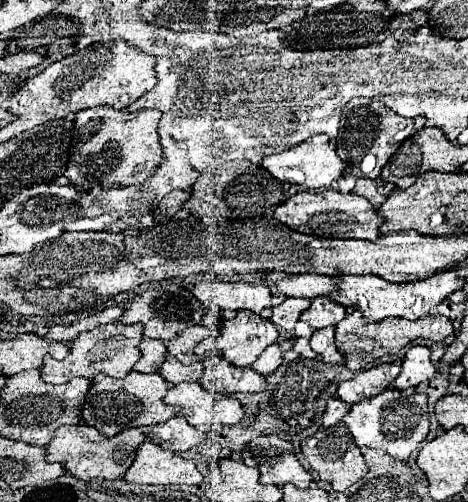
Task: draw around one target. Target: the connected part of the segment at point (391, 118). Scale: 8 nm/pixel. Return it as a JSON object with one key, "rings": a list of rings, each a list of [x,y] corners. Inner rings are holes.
{"rings":[[[371,100],[367,106],[359,106],[349,110],[349,106],[345,108],[345,114],[341,116],[341,134],[337,136],[337,152],[343,160],[353,162],[357,166],[361,166],[363,158],[367,154],[373,154],[377,158],[377,164],[371,172],[363,172],[363,170],[353,170],[353,176],[367,176],[367,178],[377,178],[381,174],[381,168],[387,164],[387,160],[391,158],[391,154],[403,144],[403,140],[411,138],[417,130],[421,130],[425,126],[425,118],[417,116],[417,118],[403,118],[397,112],[393,112],[391,108],[385,108],[385,104],[381,100]]]}

